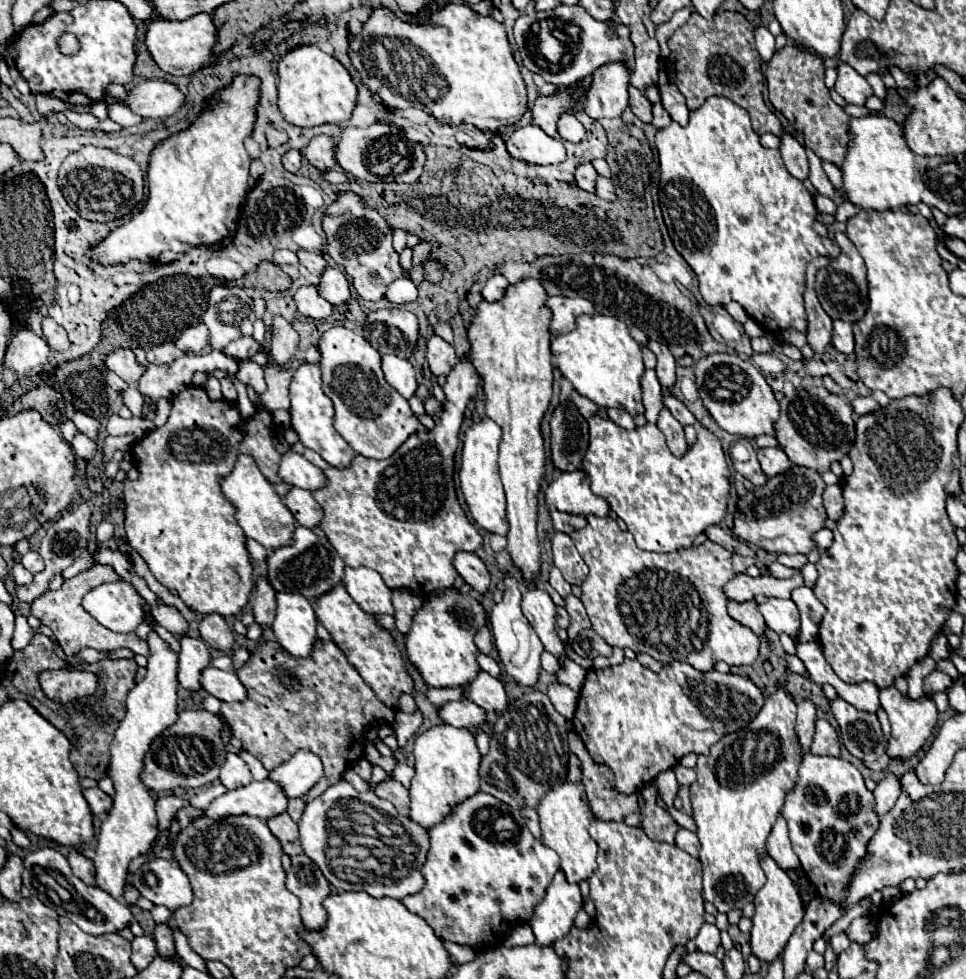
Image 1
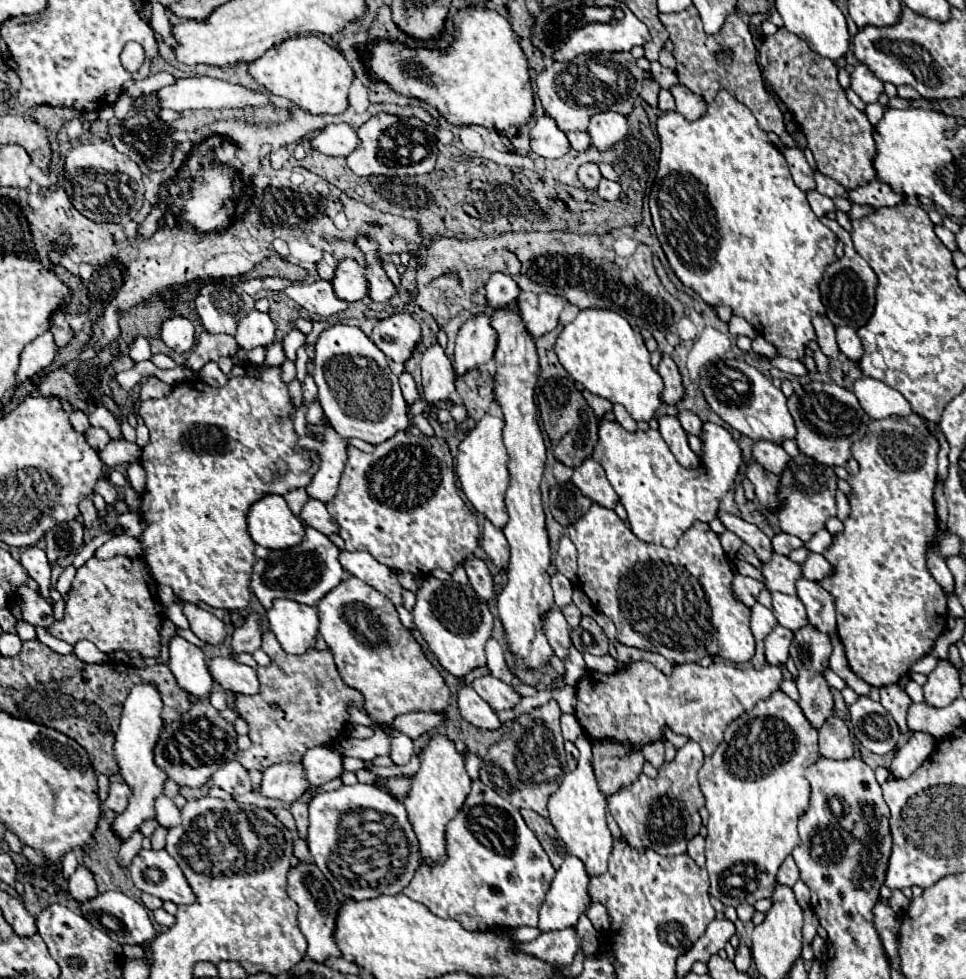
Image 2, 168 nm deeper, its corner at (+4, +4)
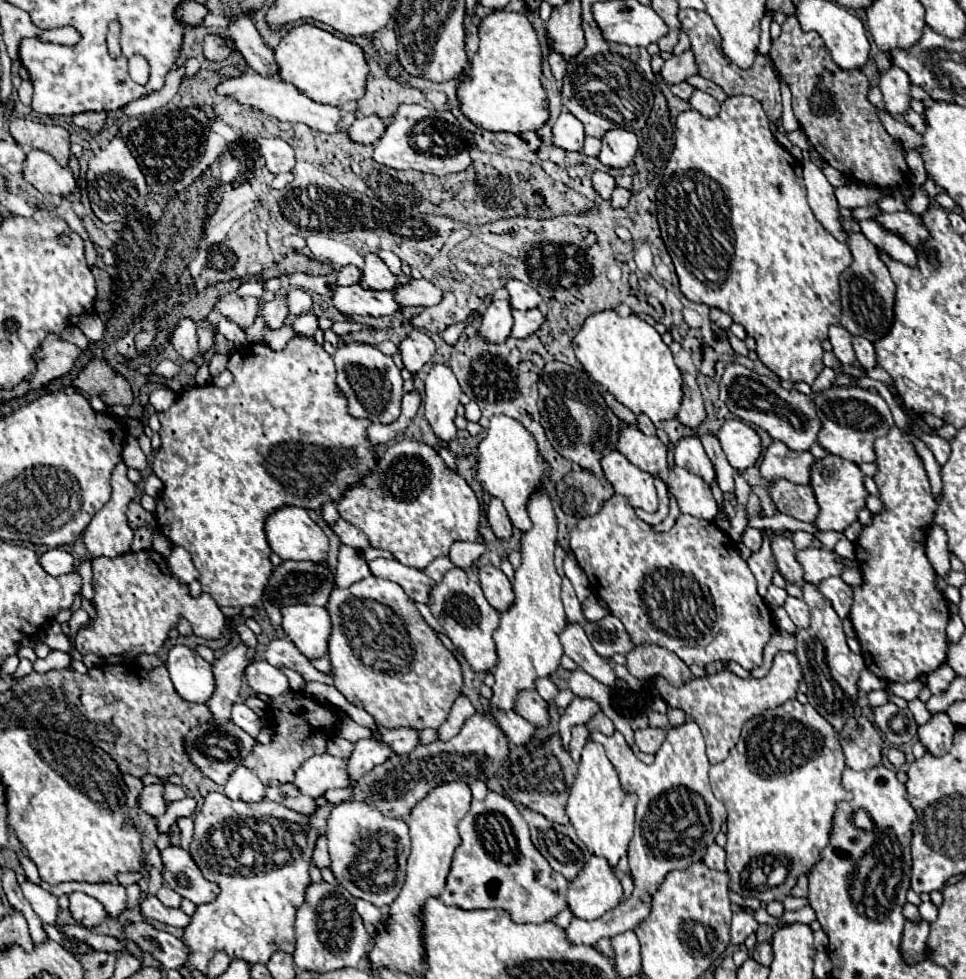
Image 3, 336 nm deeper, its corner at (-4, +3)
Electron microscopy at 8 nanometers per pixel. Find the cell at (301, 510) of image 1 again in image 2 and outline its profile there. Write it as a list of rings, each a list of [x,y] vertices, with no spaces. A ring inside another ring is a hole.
[[[309,500],[305,506],[303,506],[303,512],[301,512],[301,518],[313,526],[315,530],[331,536],[331,534],[337,534],[339,532],[339,526],[337,522],[333,520],[333,516],[327,512],[325,504],[319,502],[319,500]]]

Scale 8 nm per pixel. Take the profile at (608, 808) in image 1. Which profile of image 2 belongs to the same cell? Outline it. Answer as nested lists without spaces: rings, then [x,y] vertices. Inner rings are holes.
[[[593,742],[593,768],[595,768],[595,776],[599,782],[599,788],[603,794],[611,796],[613,792],[617,792],[623,786],[629,786],[633,780],[637,780],[637,776],[641,774],[643,768],[643,752],[641,750],[633,750],[633,754],[625,754],[625,746],[617,746],[617,742]]]

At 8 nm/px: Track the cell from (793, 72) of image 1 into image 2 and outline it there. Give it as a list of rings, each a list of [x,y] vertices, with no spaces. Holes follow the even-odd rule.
[[[779,28],[773,36],[765,38],[759,50],[759,66],[771,90],[787,106],[799,130],[805,134],[807,146],[813,152],[821,174],[837,180],[847,190],[877,180],[877,174],[873,174],[873,154],[877,154],[873,126],[865,112],[857,110],[847,100],[845,90],[837,82],[839,68],[833,60],[821,58],[809,50],[805,40]]]

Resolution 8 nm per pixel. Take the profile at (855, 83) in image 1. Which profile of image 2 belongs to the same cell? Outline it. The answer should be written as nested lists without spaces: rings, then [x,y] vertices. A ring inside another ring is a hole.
[[[859,64],[853,72],[851,72],[851,90],[857,92],[857,96],[863,100],[863,102],[877,102],[879,94],[885,92],[883,88],[883,82],[865,66],[865,64]]]

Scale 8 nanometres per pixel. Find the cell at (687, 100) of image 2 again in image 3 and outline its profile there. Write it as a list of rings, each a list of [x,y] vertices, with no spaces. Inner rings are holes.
[[[693,91],[689,103],[691,103],[691,107],[697,109],[703,117],[715,117],[715,115],[719,113],[719,101],[713,99],[709,93]]]

